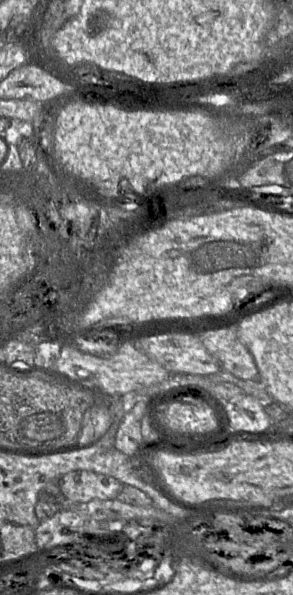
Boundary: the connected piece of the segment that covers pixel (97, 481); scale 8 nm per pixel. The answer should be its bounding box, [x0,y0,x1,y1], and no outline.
[35,470,122,522]

